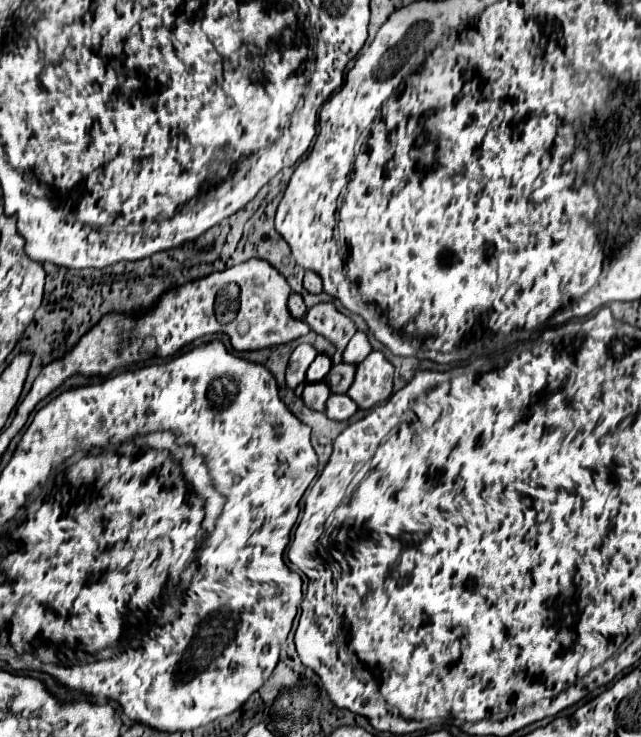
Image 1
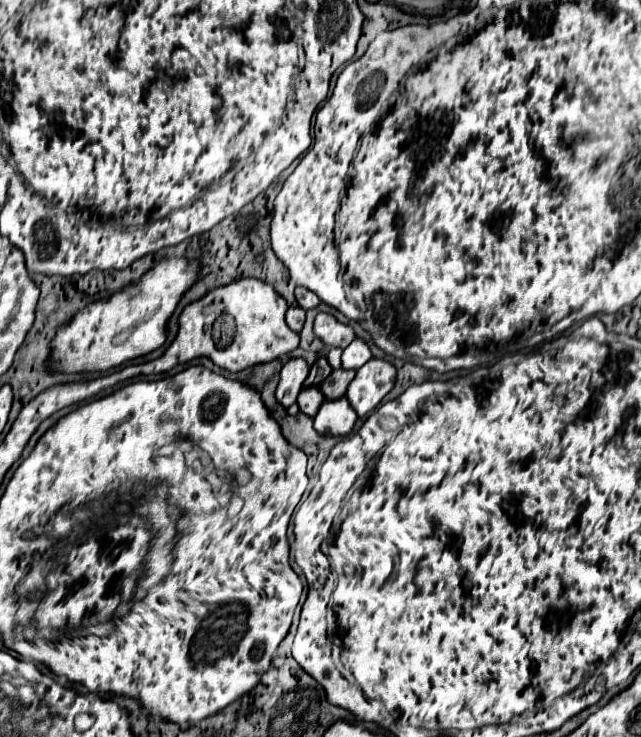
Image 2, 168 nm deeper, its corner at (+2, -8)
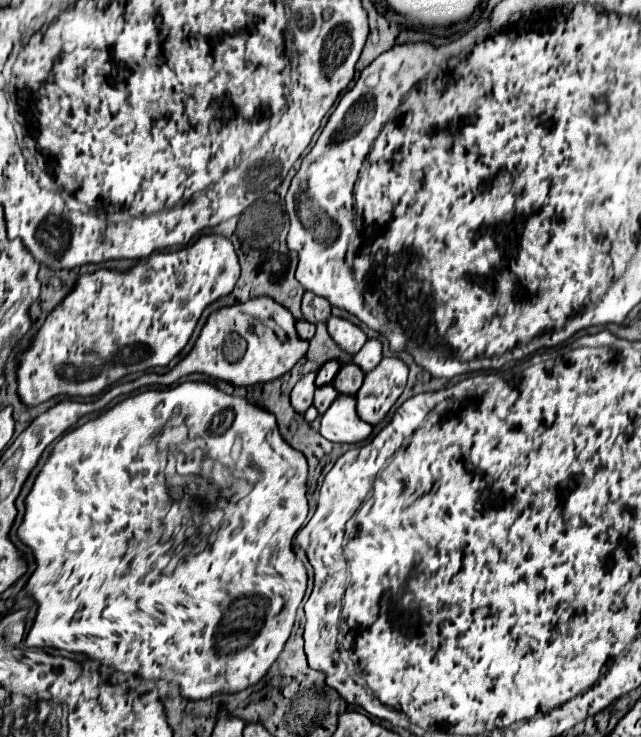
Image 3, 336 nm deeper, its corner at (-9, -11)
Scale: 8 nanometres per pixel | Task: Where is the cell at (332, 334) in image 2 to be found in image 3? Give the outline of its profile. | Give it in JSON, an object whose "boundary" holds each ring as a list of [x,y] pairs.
{"boundary":[[[331,316],[327,320],[327,330],[329,330],[331,338],[335,340],[335,344],[349,354],[357,354],[363,348],[363,344],[367,342],[367,336],[355,324],[351,324],[349,320],[343,320],[343,318]]]}

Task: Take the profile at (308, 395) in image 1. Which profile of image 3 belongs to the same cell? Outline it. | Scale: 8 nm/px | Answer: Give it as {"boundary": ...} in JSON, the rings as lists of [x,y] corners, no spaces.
{"boundary":[[[331,384],[321,386],[321,388],[315,390],[315,402],[313,402],[313,406],[319,410],[319,414],[325,414],[327,408],[335,402],[337,396],[339,396],[339,394],[335,392],[335,388],[333,388]]]}

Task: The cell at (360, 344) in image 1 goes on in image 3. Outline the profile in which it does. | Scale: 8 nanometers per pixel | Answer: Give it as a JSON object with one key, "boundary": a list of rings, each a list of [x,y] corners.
{"boundary":[[[367,340],[365,346],[353,356],[353,364],[357,364],[363,372],[371,372],[381,362],[381,342],[379,340]]]}

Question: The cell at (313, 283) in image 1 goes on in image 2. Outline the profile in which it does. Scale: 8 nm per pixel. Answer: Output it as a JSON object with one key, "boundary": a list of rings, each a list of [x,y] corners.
{"boundary":[[[296,287],[294,295],[296,295],[296,303],[298,303],[298,307],[304,307],[304,311],[314,309],[314,307],[318,307],[318,303],[320,303],[318,295],[312,293],[312,291],[308,291],[306,287]]]}

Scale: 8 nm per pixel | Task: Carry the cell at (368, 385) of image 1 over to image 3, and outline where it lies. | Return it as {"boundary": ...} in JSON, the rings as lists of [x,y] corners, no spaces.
{"boundary":[[[383,358],[375,370],[365,376],[357,398],[357,414],[367,424],[381,422],[401,396],[407,384],[409,368],[399,358]]]}

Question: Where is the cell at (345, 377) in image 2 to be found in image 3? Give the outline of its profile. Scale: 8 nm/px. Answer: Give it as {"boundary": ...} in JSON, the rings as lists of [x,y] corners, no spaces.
{"boundary":[[[343,364],[341,370],[337,372],[335,380],[333,380],[333,386],[339,394],[349,394],[349,396],[355,396],[363,384],[363,378],[365,378],[365,372],[355,366],[355,364]]]}

